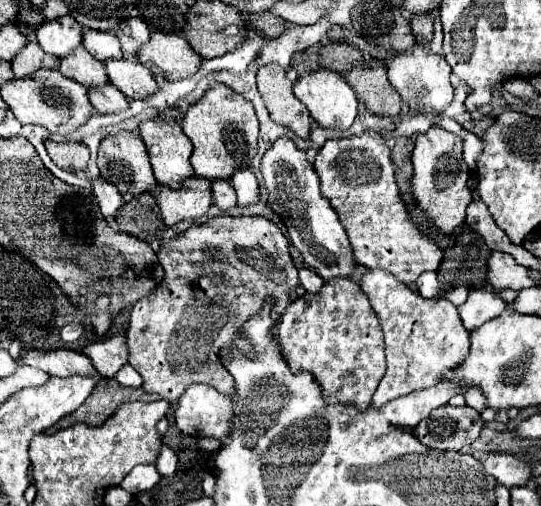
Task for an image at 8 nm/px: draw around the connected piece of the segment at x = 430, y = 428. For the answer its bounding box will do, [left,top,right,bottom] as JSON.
[415,405,483,451]

